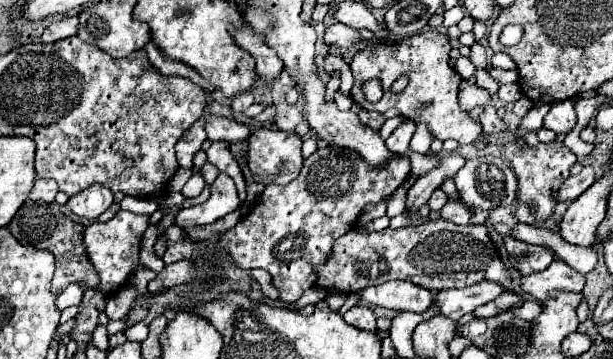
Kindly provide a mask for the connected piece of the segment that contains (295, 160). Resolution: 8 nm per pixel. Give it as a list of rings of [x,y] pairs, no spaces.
[[[259,128],[251,134],[249,138],[249,150],[247,150],[247,166],[257,182],[263,184],[287,184],[291,182],[303,164],[301,156],[301,136],[297,132],[283,132],[283,130],[269,130],[269,128]]]

